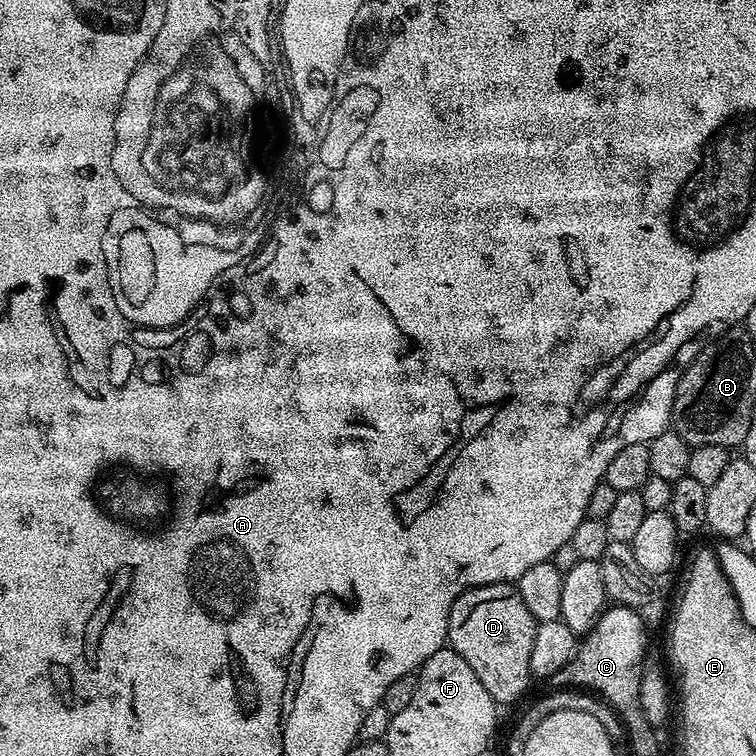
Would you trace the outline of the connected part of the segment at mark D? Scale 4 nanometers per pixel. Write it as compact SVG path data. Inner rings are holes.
M511 583L487 584L470 588L456 599L450 610L446 644L466 658L470 670L478 674L478 682L486 686L486 694L504 706L514 703L527 690L528 680L533 679L530 650L537 623Z

